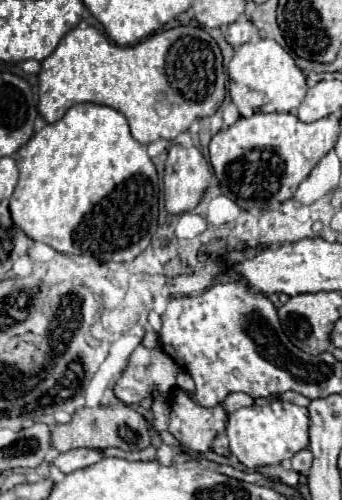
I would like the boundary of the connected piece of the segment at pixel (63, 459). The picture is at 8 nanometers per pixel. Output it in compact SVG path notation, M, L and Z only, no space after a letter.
M78 448L78 450L66 452L66 454L58 454L58 458L56 458L52 464L58 466L60 472L70 474L70 472L74 472L74 470L80 470L80 468L86 468L86 466L96 464L100 458L102 458L102 452L100 452L100 450Z

